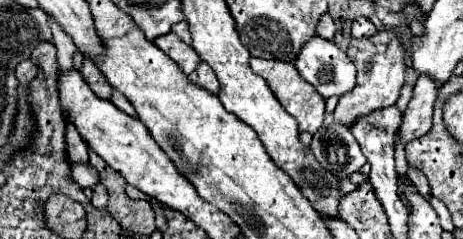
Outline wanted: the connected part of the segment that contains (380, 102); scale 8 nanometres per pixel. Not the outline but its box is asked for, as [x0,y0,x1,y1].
[334,29,406,127]

